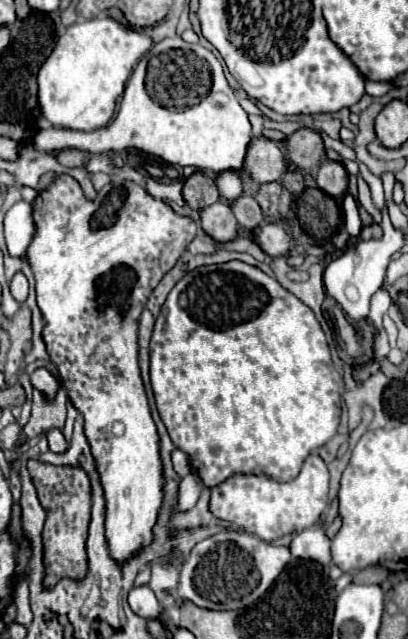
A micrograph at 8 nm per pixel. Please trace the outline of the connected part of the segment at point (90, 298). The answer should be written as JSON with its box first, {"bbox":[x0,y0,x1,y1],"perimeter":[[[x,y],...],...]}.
{"bbox":[27,174,197,564],"perimeter":[[[67,174],[59,176],[47,190],[37,194],[33,202],[33,218],[37,232],[27,248],[27,260],[35,274],[37,306],[45,320],[43,340],[49,360],[59,370],[71,404],[85,418],[85,436],[91,446],[91,456],[95,460],[105,496],[105,540],[109,556],[117,564],[123,564],[139,556],[139,552],[155,540],[153,528],[157,524],[165,496],[159,434],[151,418],[139,370],[139,318],[155,286],[175,266],[179,256],[195,238],[197,224],[177,216],[163,200],[153,198],[145,188],[129,180],[105,184],[97,192],[97,198],[89,202],[83,196],[79,184]]]}

